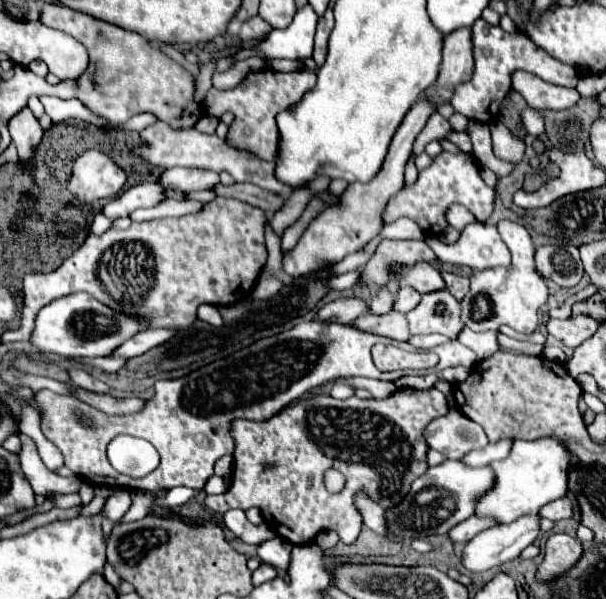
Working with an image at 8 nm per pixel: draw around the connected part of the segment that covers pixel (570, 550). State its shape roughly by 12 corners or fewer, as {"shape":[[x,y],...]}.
{"shape":[[555,533],[545,543],[537,581],[573,567],[583,545],[567,533]]}

